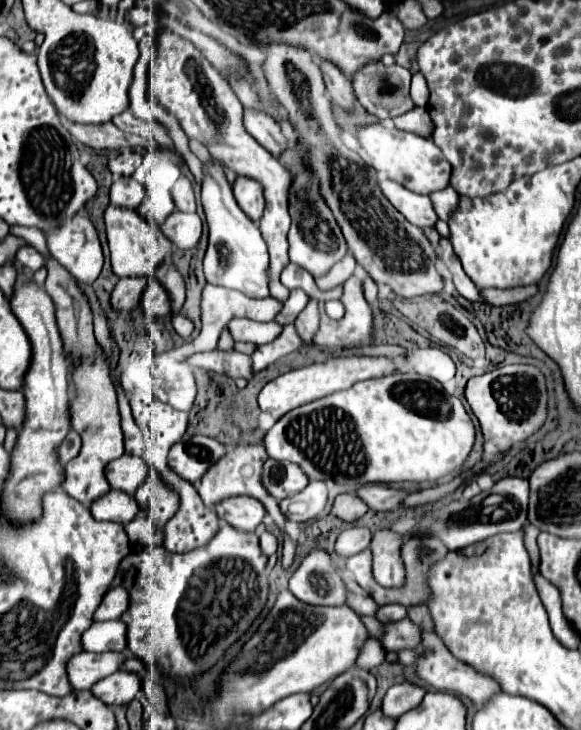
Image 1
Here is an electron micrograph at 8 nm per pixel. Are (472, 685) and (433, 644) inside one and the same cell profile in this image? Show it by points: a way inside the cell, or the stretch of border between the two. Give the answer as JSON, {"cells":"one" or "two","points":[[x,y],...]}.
{"cells":"one","points":[[462,673]]}

